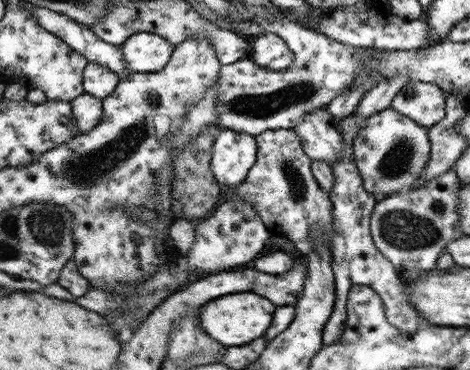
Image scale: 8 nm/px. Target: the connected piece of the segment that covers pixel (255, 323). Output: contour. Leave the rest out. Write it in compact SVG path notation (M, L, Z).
M239 292L231 296L221 296L205 304L201 308L201 320L198 323L199 326L203 326L201 330L205 330L205 334L209 334L221 346L226 348L244 346L265 334L265 330L271 326L273 312L275 312L275 306L267 298L257 296L253 292Z

